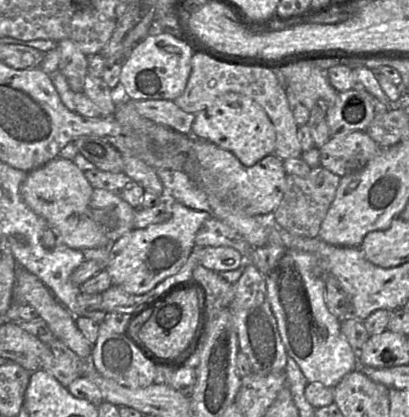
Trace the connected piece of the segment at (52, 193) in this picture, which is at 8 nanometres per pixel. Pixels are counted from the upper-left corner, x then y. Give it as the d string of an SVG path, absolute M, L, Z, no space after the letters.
M56 157L45 165L28 172L20 187L24 203L37 215L43 217L48 226L60 237L60 241L72 249L102 247L110 241L94 222L90 212L93 188L84 172L71 160Z

